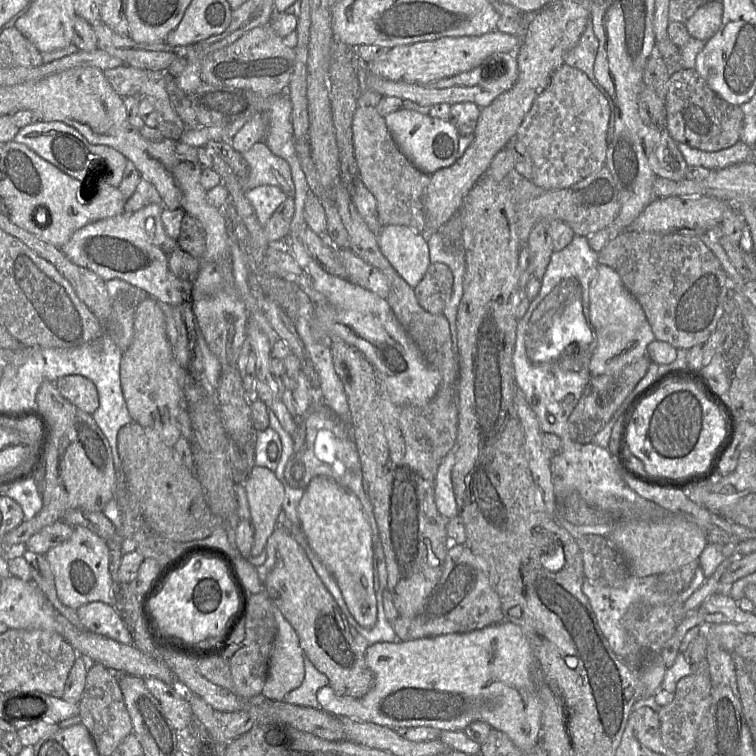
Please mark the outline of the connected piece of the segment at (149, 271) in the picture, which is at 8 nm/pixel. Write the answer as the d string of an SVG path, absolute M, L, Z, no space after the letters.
M149 203L132 212L122 212L85 225L73 233L61 251L74 264L84 267L102 280L123 280L158 302L173 307L191 301L201 260L183 251L165 232L161 221L162 204Z

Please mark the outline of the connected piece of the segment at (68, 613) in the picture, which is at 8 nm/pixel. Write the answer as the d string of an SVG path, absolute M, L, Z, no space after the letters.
M23 547L22 556L30 567L32 581L55 609L78 629L86 629L80 621L76 609L66 606L60 601L55 587L54 575L45 555L31 552Z

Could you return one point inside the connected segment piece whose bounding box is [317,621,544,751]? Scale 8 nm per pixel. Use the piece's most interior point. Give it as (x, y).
(448, 681)

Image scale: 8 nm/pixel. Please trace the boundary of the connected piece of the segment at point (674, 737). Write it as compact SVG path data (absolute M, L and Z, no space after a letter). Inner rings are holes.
M694 669L676 684L673 699L657 710L660 721L660 734L663 744L677 754L689 755L695 748L700 724L711 702L711 680L707 669Z

